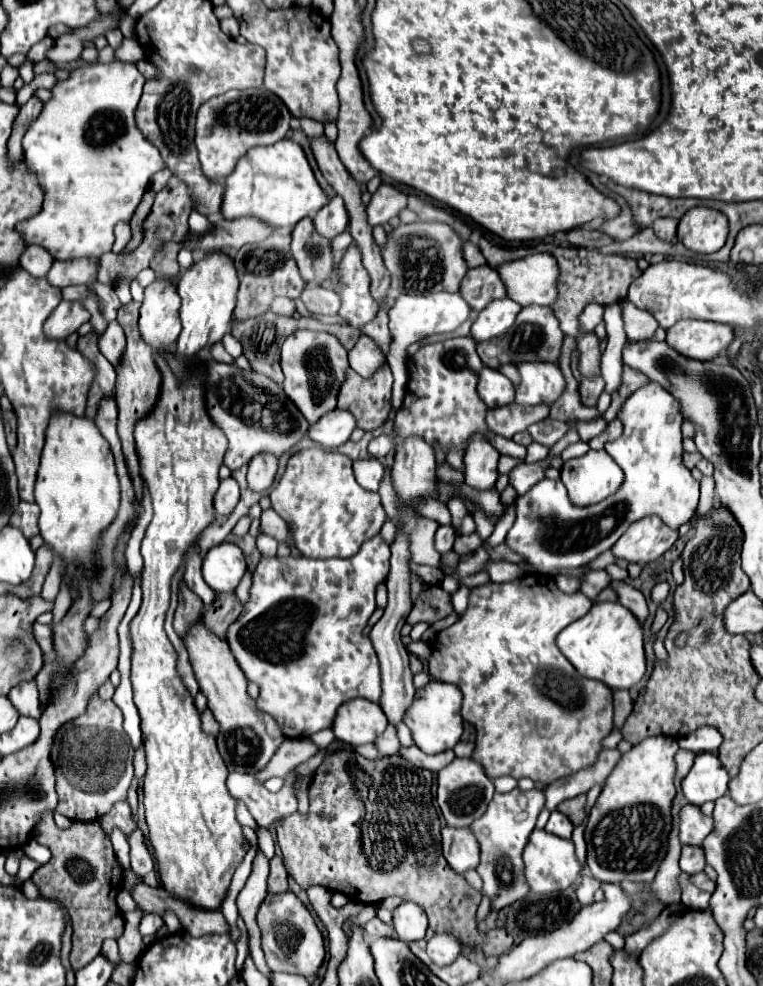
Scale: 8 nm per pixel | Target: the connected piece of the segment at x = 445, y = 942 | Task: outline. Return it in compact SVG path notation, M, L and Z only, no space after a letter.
M435 933L429 943L427 943L427 953L433 959L433 963L437 965L449 965L453 963L459 953L461 953L461 943L457 941L455 935L447 935L447 933Z

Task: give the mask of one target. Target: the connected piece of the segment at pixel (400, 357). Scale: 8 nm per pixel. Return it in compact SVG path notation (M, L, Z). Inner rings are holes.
M431 293L431 295L401 295L395 299L395 305L389 309L389 329L393 337L391 353L387 355L387 363L393 371L395 385L393 385L393 409L401 407L401 399L405 395L405 359L407 359L407 347L423 337L429 337L433 333L453 333L459 329L467 319L471 317L469 303L459 293Z

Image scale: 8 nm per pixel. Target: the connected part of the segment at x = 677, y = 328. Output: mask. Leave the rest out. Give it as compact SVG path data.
M681 321L667 329L667 343L701 361L715 361L721 357L733 343L733 327L713 323L713 321Z

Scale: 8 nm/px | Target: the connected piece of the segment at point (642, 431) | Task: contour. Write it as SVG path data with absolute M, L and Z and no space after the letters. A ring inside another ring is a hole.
M647 381L623 403L617 417L623 423L623 435L605 443L605 451L617 463L627 463L621 491L593 507L581 509L569 501L567 489L559 479L541 479L525 495L517 497L517 519L505 543L543 575L591 563L597 555L611 549L631 523L645 515L659 515L669 527L679 529L697 509L699 481L691 477L691 471L681 461L683 419L673 395L659 383Z

